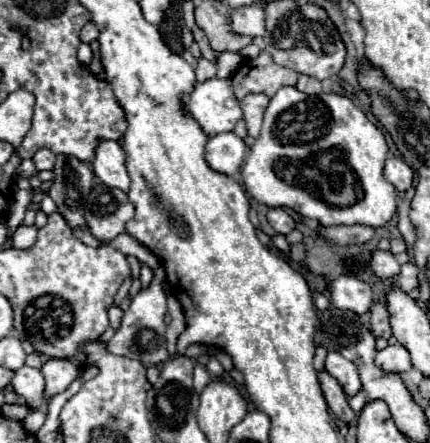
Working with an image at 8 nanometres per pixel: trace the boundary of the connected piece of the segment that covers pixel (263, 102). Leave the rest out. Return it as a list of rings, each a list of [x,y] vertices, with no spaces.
[[[250,93],[240,101],[240,107],[244,111],[244,123],[246,123],[246,131],[252,139],[258,137],[260,127],[262,127],[262,115],[264,109],[268,105],[268,97],[262,97],[262,93]]]

